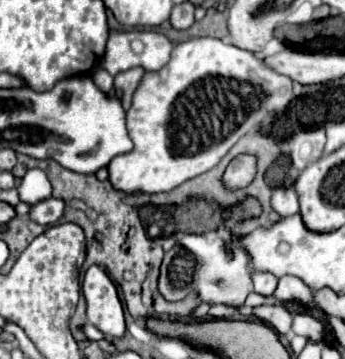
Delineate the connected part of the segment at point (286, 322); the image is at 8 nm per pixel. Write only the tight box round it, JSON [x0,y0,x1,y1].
[252,305,292,335]

